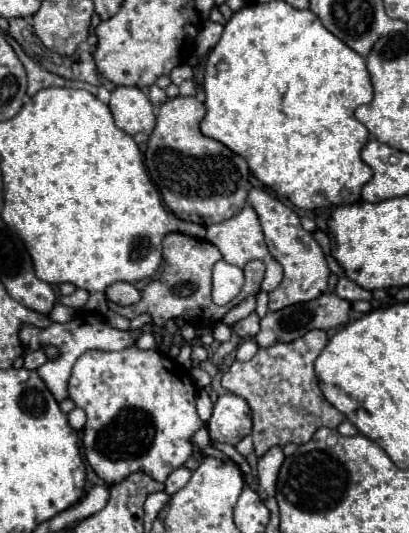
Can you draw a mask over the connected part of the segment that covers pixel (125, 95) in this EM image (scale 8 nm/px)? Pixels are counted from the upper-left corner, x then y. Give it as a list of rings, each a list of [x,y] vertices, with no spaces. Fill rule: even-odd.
[[[115,87],[109,109],[115,125],[129,135],[151,133],[155,127],[153,105],[139,87]]]

